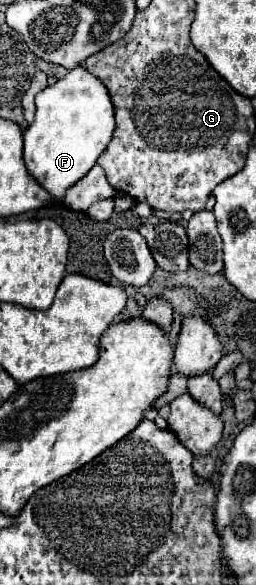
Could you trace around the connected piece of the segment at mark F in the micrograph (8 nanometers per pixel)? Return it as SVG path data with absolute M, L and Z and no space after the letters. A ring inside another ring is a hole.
M83 66L69 70L57 84L39 92L35 104L35 120L23 132L23 160L29 176L55 200L61 200L95 166L99 154L107 148L115 130L113 104L105 86Z

